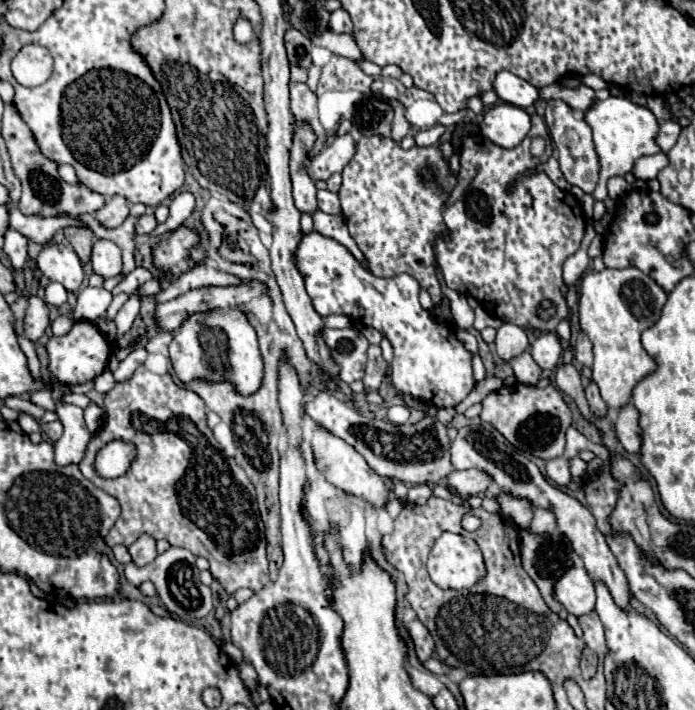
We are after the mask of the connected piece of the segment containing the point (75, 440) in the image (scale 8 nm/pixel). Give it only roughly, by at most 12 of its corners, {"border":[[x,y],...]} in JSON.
{"border":[[58,402],[62,438],[54,444],[60,466],[78,464],[90,432],[82,408]]}

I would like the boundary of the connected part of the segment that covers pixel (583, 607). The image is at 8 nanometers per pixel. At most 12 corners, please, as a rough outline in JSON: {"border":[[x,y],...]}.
{"border":[[570,567],[556,600],[574,616],[592,612],[596,590],[588,570]]}

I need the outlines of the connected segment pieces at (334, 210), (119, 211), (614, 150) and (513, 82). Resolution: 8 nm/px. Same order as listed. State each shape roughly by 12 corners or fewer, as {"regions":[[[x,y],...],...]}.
{"regions":[[[318,190],[318,208],[340,214],[340,200],[330,190]],[[112,196],[96,212],[106,228],[120,226],[130,212],[126,196]],[[622,96],[596,100],[600,180],[624,176],[660,152],[656,116]],[[502,70],[494,90],[500,100],[530,108],[540,90]]]}

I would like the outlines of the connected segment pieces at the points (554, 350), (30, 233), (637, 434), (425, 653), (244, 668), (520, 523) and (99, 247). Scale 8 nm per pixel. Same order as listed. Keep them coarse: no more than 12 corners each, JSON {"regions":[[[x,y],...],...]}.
{"regions":[[[542,332],[530,354],[544,370],[554,370],[562,346],[556,332]],[[12,206],[10,226],[36,244],[52,242],[64,226],[87,226],[72,218],[26,216]],[[620,408],[614,422],[620,444],[630,454],[642,446],[638,410]],[[420,620],[406,628],[414,640],[418,660],[426,662],[434,654],[434,640]],[[240,662],[238,672],[245,686],[258,684],[258,674],[250,664]],[[500,492],[494,500],[504,518],[526,530],[534,508],[530,500]],[[96,238],[94,272],[104,278],[122,272],[120,248]]]}

